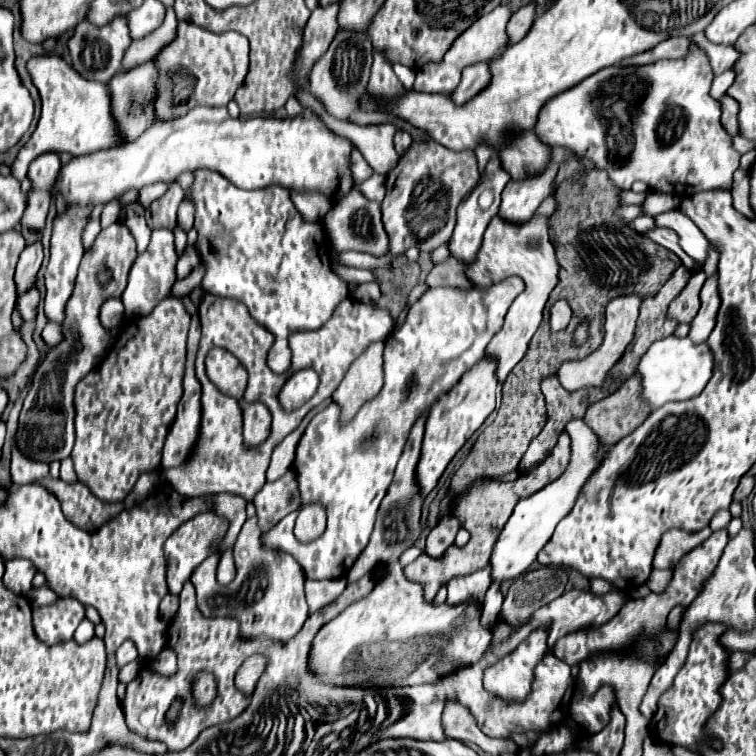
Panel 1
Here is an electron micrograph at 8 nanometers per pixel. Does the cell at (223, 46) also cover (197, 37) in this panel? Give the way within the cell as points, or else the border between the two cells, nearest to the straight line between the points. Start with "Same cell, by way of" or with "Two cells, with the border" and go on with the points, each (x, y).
Same cell, by way of (213, 45), (199, 51)

